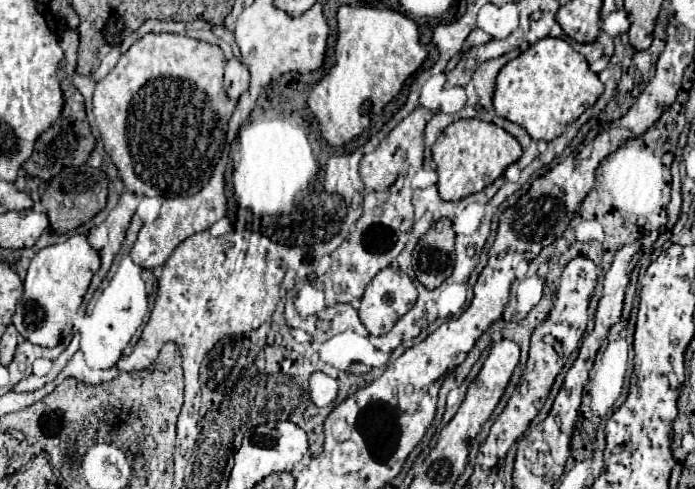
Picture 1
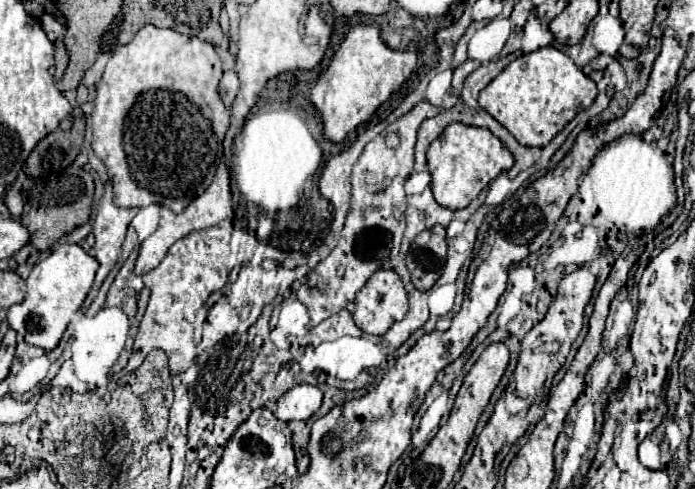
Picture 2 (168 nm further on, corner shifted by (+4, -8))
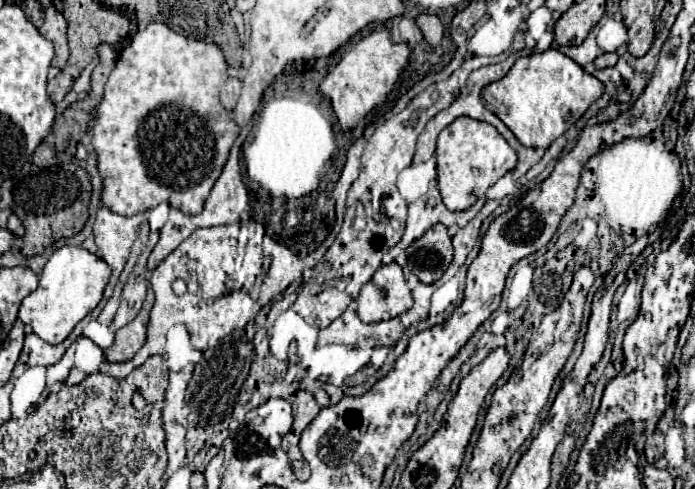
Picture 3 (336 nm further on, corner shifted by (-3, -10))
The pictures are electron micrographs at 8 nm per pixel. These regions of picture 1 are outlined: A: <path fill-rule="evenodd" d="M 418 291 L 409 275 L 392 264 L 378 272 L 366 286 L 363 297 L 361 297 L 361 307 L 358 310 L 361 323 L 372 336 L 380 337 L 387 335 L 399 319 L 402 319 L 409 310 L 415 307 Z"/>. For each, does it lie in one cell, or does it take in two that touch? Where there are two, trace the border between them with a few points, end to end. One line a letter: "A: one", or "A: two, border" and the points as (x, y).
A: one

